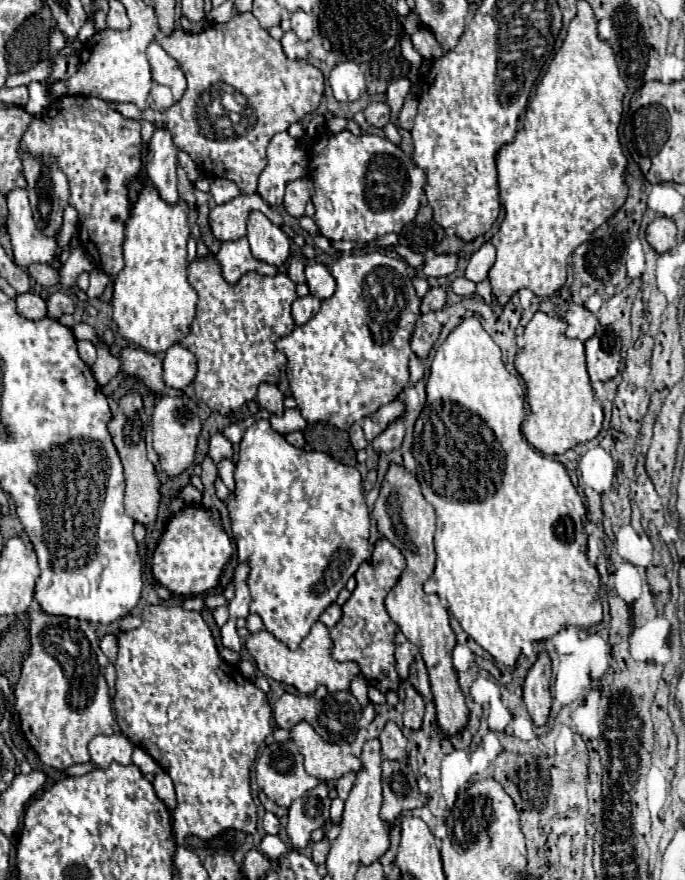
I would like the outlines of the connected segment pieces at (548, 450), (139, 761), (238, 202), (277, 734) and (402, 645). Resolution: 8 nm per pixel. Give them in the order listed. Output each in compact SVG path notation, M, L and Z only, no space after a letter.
M537 312L533 320L525 328L525 346L515 356L515 370L521 374L527 386L527 400L531 414L525 418L521 432L527 442L547 456L559 456L567 450L575 448L577 444L593 440L603 428L603 408L601 402L595 398L591 388L591 380L585 368L585 348L581 340L571 340L565 336L565 320L551 318L545 312Z
M135 748L135 752L133 752L133 764L135 764L141 772L153 772L153 774L161 772L161 766L159 766L143 748Z
M241 194L225 204L215 206L209 212L209 226L213 230L213 236L221 242L231 242L237 240L241 236L245 236L245 220L249 216L251 210L261 210L265 212L265 216L269 216L273 220L273 224L281 226L283 218L277 210L269 208L259 194Z
M299 722L291 732L283 732L277 728L273 732L273 738L277 742L291 738L303 754L305 770L319 780L339 780L341 776L359 772L363 768L357 756L343 754L337 744L327 744L307 722Z
M397 630L397 638L395 638L395 660L397 660L397 672L399 676L405 680L409 674L409 664L413 662L413 658L419 654L419 648L409 642L401 630Z

